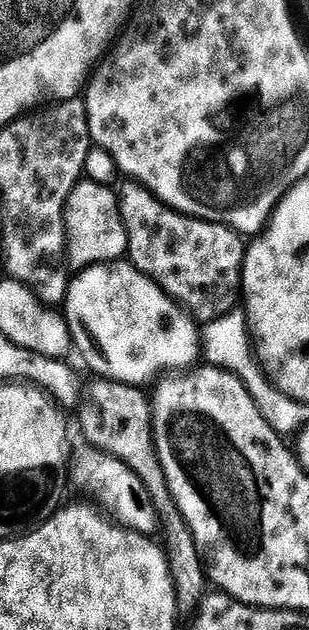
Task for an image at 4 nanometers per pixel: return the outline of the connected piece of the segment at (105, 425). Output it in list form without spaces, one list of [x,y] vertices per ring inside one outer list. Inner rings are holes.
[[[103,377],[93,378],[89,387],[83,388],[78,399],[80,411],[80,431],[87,442],[97,451],[113,455],[125,463],[136,476],[146,485],[154,503],[160,503],[160,511],[168,515],[168,523],[172,527],[180,527],[182,519],[176,519],[175,500],[171,495],[169,483],[165,475],[165,464],[160,464],[156,456],[154,432],[152,427],[152,404],[149,396],[143,395],[139,386],[131,383],[117,383],[114,379]],[[154,442],[154,443],[153,443]]]

